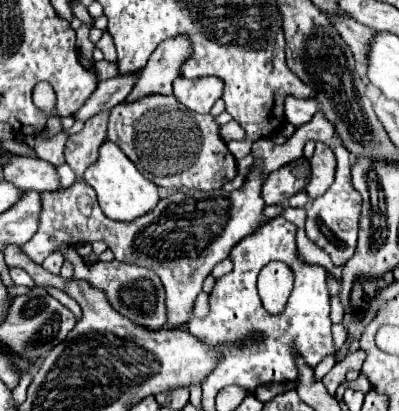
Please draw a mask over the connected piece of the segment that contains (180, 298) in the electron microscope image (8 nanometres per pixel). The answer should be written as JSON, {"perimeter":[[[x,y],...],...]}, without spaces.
{"perimeter":[[[108,110],[98,112],[96,116],[88,118],[84,130],[70,136],[66,142],[66,162],[76,174],[76,182],[58,192],[44,194],[42,200],[42,214],[40,214],[40,228],[28,240],[22,250],[38,264],[44,262],[48,254],[56,250],[60,244],[82,244],[102,240],[114,252],[116,260],[128,264],[140,264],[144,268],[154,270],[166,290],[166,308],[168,308],[168,328],[180,328],[188,324],[194,308],[194,300],[202,290],[204,278],[212,272],[212,268],[224,260],[236,242],[244,236],[252,234],[260,222],[268,218],[262,216],[264,200],[262,200],[262,160],[258,158],[254,168],[248,172],[244,184],[228,194],[222,190],[212,192],[194,192],[184,194],[176,192],[172,196],[160,198],[156,208],[138,216],[132,222],[118,222],[104,216],[98,206],[96,192],[92,186],[84,182],[84,172],[92,160],[96,160],[98,146],[106,138],[106,124],[108,124]]]}

